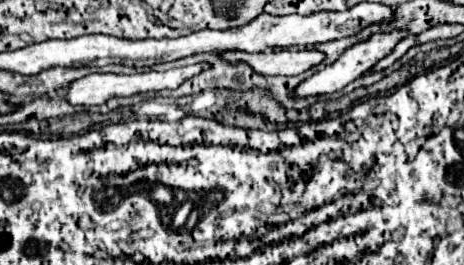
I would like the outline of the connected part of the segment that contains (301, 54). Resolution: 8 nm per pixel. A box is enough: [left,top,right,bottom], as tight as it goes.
[221,48,323,76]

